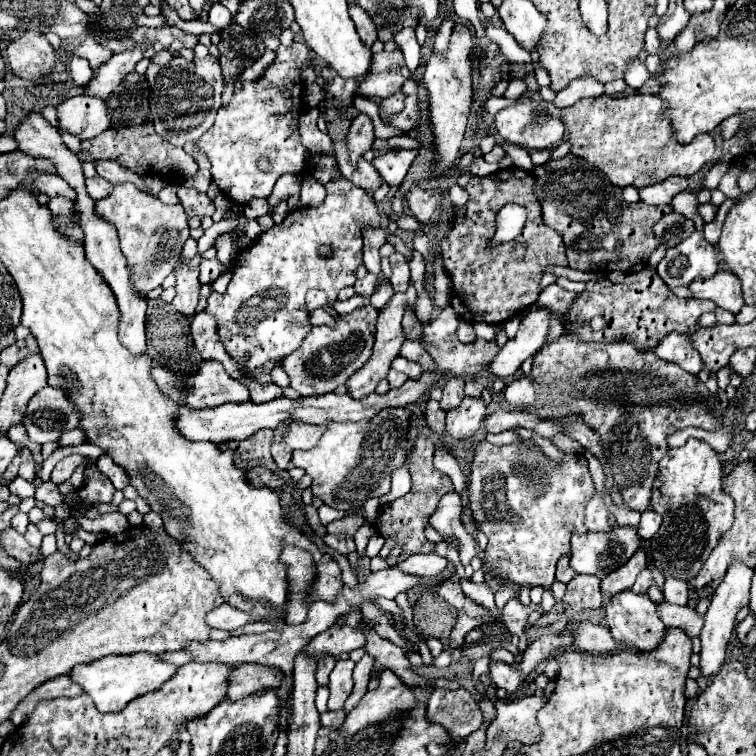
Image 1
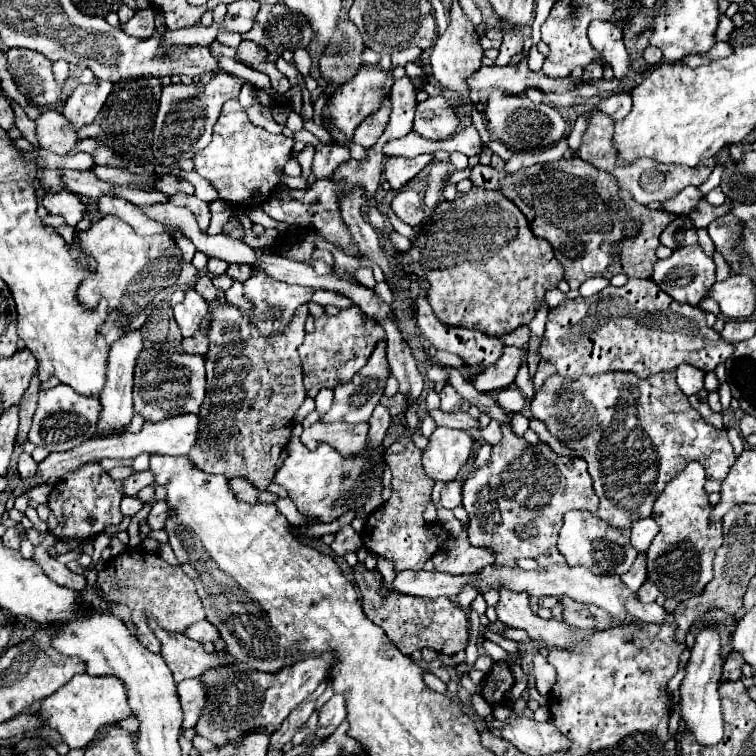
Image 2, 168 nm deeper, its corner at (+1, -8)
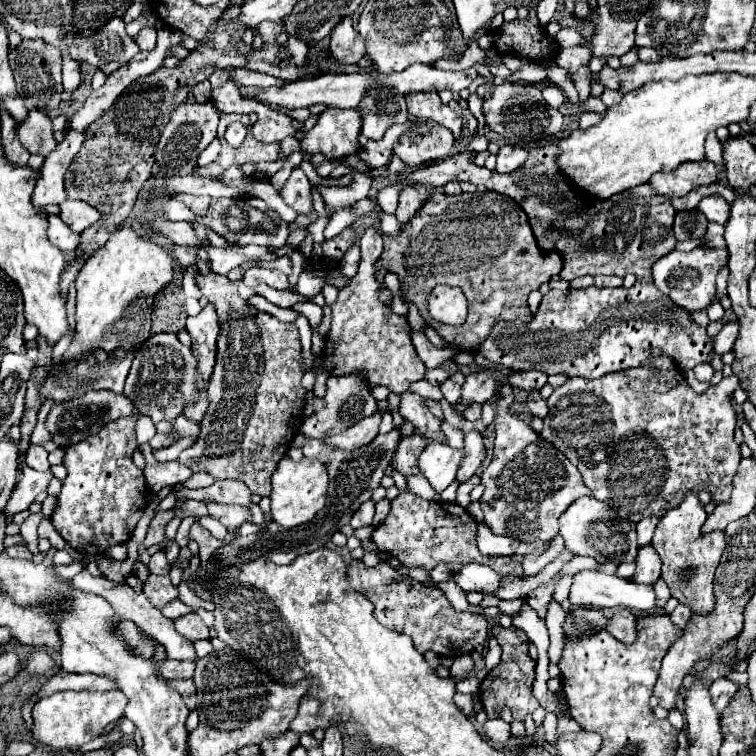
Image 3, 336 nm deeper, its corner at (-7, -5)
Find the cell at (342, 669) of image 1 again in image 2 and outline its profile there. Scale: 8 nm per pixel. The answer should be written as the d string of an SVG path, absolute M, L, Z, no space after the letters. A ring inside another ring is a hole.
M333 694L333 698L319 710L319 726L317 738L323 740L329 734L335 732L335 728L345 720L347 708L345 708L345 694Z

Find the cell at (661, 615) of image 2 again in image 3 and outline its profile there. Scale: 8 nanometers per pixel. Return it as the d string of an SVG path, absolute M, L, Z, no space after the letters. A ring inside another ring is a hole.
M589 569L573 575L569 599L573 605L591 605L603 609L655 609L655 591L651 585L639 585L617 575L603 575L599 571Z

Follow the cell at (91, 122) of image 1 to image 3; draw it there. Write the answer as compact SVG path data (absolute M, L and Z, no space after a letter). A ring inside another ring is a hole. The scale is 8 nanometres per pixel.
M37 109L29 111L25 121L19 123L19 143L33 155L49 155L55 149L51 117Z

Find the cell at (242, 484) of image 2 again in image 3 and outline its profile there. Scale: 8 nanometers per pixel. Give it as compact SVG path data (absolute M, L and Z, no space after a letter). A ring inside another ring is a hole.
M233 479L215 481L213 485L205 489L181 489L177 497L209 499L209 501L219 501L225 505L243 505L243 507L251 505L251 491L247 489L247 485L243 481L233 481Z

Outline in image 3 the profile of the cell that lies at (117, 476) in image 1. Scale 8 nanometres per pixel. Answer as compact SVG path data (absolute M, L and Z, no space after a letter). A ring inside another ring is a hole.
M147 457L145 459L145 479L147 479L147 487L153 491L153 493L159 493L163 487L173 487L181 481L187 481L193 473L191 469L187 469L183 463L179 461L169 461L169 463L159 463L155 461L153 457Z

